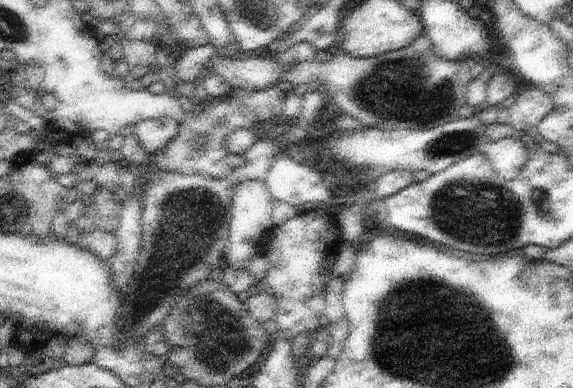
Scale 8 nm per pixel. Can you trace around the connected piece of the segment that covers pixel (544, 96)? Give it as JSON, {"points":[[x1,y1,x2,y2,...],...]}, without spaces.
{"points":[[525,85,509,108,509,123,515,130,533,133,537,125,550,113,552,96,534,85]]}

